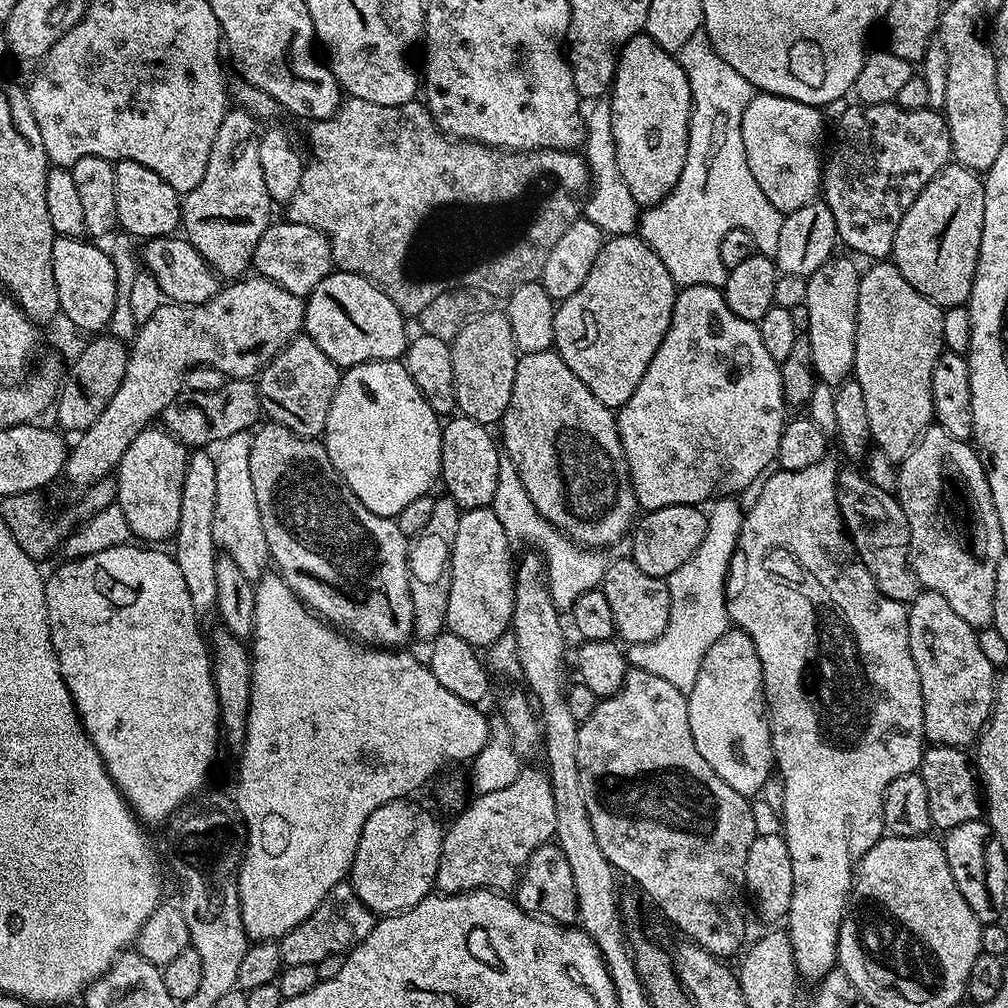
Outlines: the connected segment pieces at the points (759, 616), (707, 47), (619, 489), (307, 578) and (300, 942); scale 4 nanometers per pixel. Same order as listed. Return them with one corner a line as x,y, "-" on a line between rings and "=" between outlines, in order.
832,458
819,460
814,466
806,466
806,470
785,472
776,470
759,485
760,493
756,501
744,514
740,531
739,555
744,555
744,585
740,593
730,600
730,620
737,628
741,628
754,642
754,650
758,650
758,658
762,662
762,678
764,679
764,699
768,729
772,735
772,755
774,768
784,783
784,810
782,813
782,835
789,848
790,865
793,871
793,894
786,915
786,931
793,944
793,956
796,963
796,974
801,981
819,982
827,972
837,967
836,951
842,918
850,903
852,878
856,865
874,846
880,837
885,835
884,826
884,795
894,782
894,778
902,778
906,774
916,772
920,760
924,757
926,741
924,739
924,703
922,702
922,686
918,678
918,666
914,666
914,658
910,654
910,630
908,629
908,608
903,603
888,598
879,589
870,570
860,560
859,554
845,529
837,498
836,477
838,464
=
703,30
696,32
694,38
680,48
678,59
692,91
686,166
682,166
682,174
672,193
662,198
662,202
643,209
638,235
648,243
650,250
654,250
654,254
658,254
658,258
662,258
662,266
670,270
670,278
680,288
710,286
723,289
729,268
722,266
722,238
726,238
730,230
741,228
754,238
757,253
774,258
778,254
778,237
785,213
779,212
770,198
766,198
762,186
758,186
754,174
750,174
750,162
746,162
746,146
742,146
742,114
754,95
752,84
719,56
=
555,350
525,352
517,359
514,390
510,390
510,406
506,406
506,414
500,420
498,436
502,441
502,448
507,459
511,460
512,465
518,470
518,478
522,478
522,486
526,486
526,494
530,494
530,502
534,502
538,514
542,514
542,518
549,520
558,531
569,536
576,544
583,544
585,548
597,550
608,550
611,544
616,544
624,535
624,539
629,535
638,516
638,505
632,479
628,473
626,454
622,450
622,442
616,429
613,409
607,408
602,402
598,402
598,398
594,398
594,394
590,394
590,390
584,385
582,378
578,378
578,374
574,374
574,370
570,370
570,366
566,366
566,362
560,357
559,352
=
264,422
252,432
252,445
250,446
250,473
251,481
254,482
255,497
258,500
258,509
262,520
262,531
266,538
266,546
271,563
275,571
283,578
290,590
308,605
317,616
325,621
331,622
335,627
343,630
349,637
355,638
360,642
367,642
372,646
383,646
389,650
399,649
409,639
413,639
414,633
414,602
410,594
410,582
408,581
408,545
409,537
398,530
395,519
391,516
379,516
366,506
346,486
346,482
338,474
334,462
330,462
330,454
324,449
323,443
319,439
311,436
299,436
281,424
=
351,883
334,886
334,890
330,890
330,894
322,898
318,910
314,910
314,914
306,918
306,922
294,926
294,930
280,937
278,943
281,965
310,966
322,962
322,958
330,958
330,954
347,954
364,941
376,922
377,917
358,898

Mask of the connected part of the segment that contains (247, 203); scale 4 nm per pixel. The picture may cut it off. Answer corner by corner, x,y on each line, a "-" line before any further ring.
229,107
222,118
222,126
218,126
218,134
214,134
210,162
206,162
202,182
182,196
183,235
220,278
240,278
249,271
258,238
267,230
268,215
274,209
262,178
258,159
261,129
256,128
256,124
257,117
251,116
245,108

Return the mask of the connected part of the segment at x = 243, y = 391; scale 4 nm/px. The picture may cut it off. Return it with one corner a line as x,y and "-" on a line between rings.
228,378
225,379
222,390
217,392
181,390
174,402
166,406
162,414
162,427
189,449
200,450
208,446
204,444
216,446
232,434
255,429
261,420
260,389
257,381
252,378

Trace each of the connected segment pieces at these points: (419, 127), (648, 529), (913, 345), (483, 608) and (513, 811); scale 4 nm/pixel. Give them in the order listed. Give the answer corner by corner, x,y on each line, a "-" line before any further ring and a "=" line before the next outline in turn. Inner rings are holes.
348,98
330,118
315,121
309,128
312,128
308,132
312,160
310,156
305,163
302,182
298,182
298,190
290,202
291,223
305,224
324,233
324,237
330,242
333,265
341,272
356,272
377,284
391,298
394,306
398,306
398,310
408,318
419,317
427,304
434,302
438,294
447,292
450,288
481,288
494,297
507,298
514,290
518,290
518,286
539,281
542,266
546,266
546,254
550,254
554,242
562,238
566,226
570,226
570,222
574,222
581,215
582,201
590,187
588,163
579,151
566,148
536,148
532,152
514,152
490,148
487,144
477,144
475,140
457,140
444,135
437,128
432,115
428,113
427,104
419,99
398,106
378,106
362,98
-
476,240
480,244
493,244
496,247
486,249
485,260
480,260
477,264
474,257
464,256
463,250
460,249
463,244
468,248
474,247
=
695,504
662,506
645,511
639,517
630,536
630,541
632,540
630,559
638,566
638,570
642,570
642,574
672,578
675,572
677,575
683,569
684,563
698,550
698,546
702,546
706,538
707,525
705,509
=
891,262
864,268
858,286
854,379
862,386
870,417
871,443
893,462
906,459
912,446
933,423
934,398
930,378
934,362
945,351
941,308
918,294
=
469,508
461,511
458,534
452,547
452,581
448,603
447,631
466,638
473,646
491,646
495,640
509,631
514,598
514,556
498,514
487,508
=
525,767
514,778
514,782
503,784
489,792
479,793
469,808
460,812
460,817
447,825
442,842
441,857
435,887
441,893
469,892
475,888
490,888
493,890
512,890
516,887
520,869
530,858
530,854
542,844
547,844
556,835
554,826
554,794
548,781
547,771

